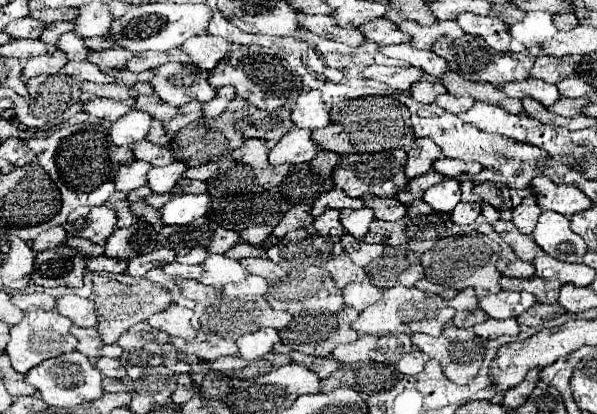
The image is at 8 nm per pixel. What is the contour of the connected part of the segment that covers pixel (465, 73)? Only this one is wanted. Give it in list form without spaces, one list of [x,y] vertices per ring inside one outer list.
[[[461,36],[461,38],[439,38],[437,42],[433,42],[433,52],[441,58],[447,60],[449,70],[461,74],[461,78],[465,80],[473,80],[473,82],[489,82],[495,86],[501,86],[505,82],[515,82],[515,80],[527,80],[529,78],[529,70],[535,64],[535,56],[529,50],[523,52],[497,52],[491,50],[485,42],[481,42],[481,38],[475,36]]]

